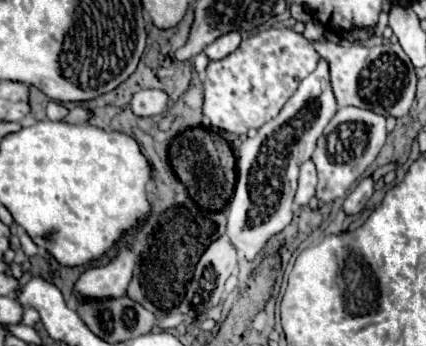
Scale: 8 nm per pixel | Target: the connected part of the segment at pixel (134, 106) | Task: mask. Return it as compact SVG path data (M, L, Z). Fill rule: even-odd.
M147 88L139 90L131 100L131 110L137 116L159 116L167 108L169 96L165 90L159 88Z

